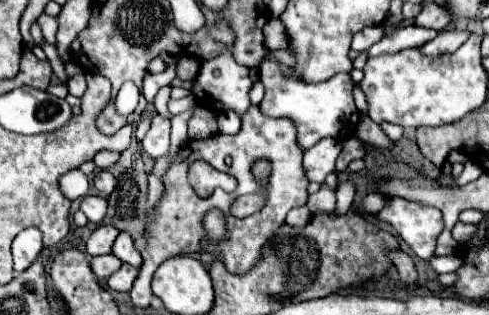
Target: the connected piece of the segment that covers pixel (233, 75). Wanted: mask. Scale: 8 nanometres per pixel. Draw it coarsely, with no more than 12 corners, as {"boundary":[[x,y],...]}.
{"boundary":[[213,28],[227,50],[203,62],[193,92],[217,112],[251,106],[249,68],[231,56],[231,32]]}

